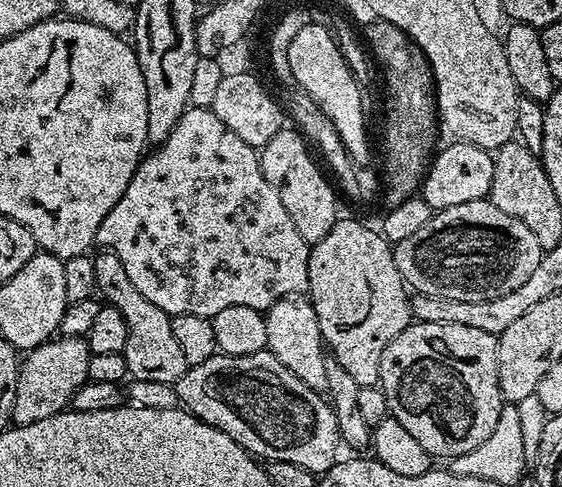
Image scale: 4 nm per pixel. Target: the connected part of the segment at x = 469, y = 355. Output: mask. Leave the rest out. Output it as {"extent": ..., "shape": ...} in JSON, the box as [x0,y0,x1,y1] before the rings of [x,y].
{"extent":[378,322,504,458],"shape":[[[412,322],[407,328],[400,330],[400,334],[396,334],[396,338],[392,338],[392,342],[388,342],[388,346],[380,358],[378,384],[386,399],[389,415],[394,416],[396,422],[400,422],[400,426],[404,426],[404,430],[408,430],[408,434],[412,434],[412,438],[416,438],[416,442],[420,442],[420,446],[424,446],[424,450],[430,452],[431,457],[453,458],[460,454],[468,454],[468,450],[476,450],[476,446],[480,446],[480,442],[484,442],[484,438],[488,438],[488,434],[492,434],[492,430],[496,430],[496,422],[500,422],[500,414],[504,407],[500,382],[498,381],[498,337],[484,334],[484,330],[476,330],[472,326]]]}

